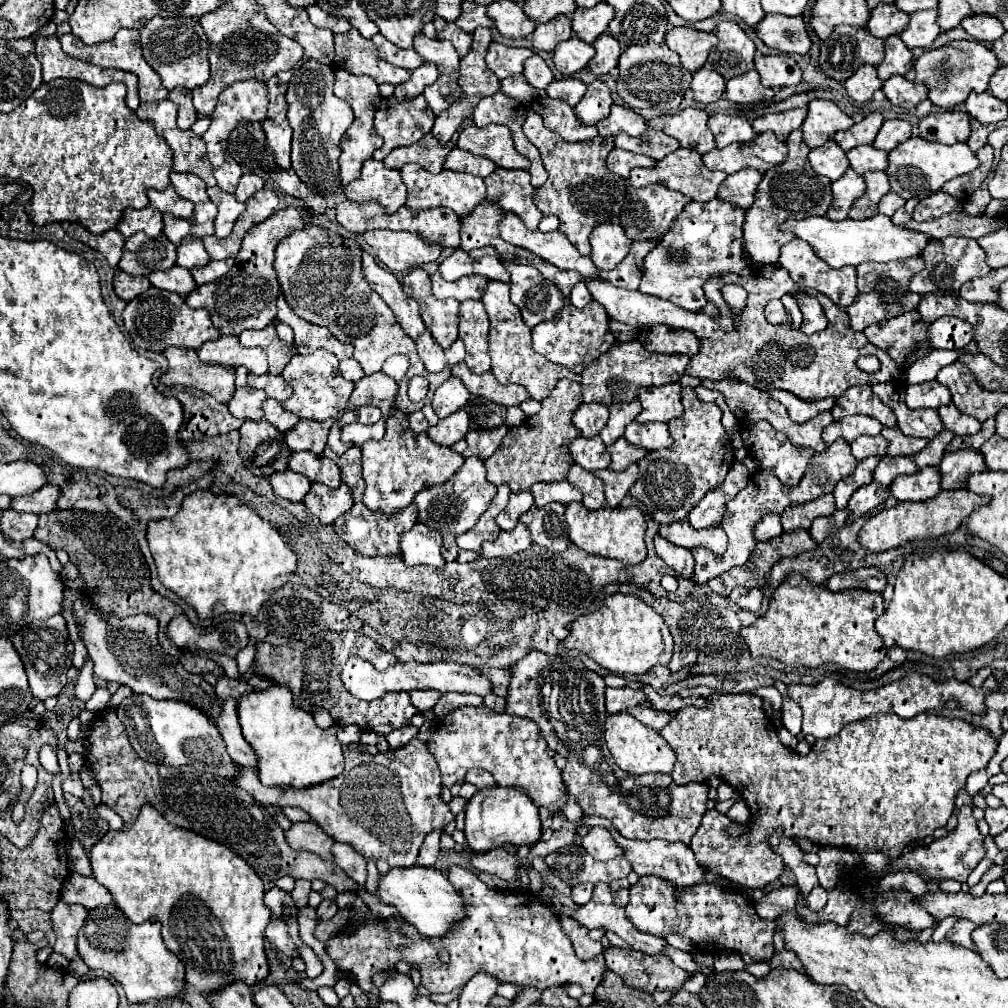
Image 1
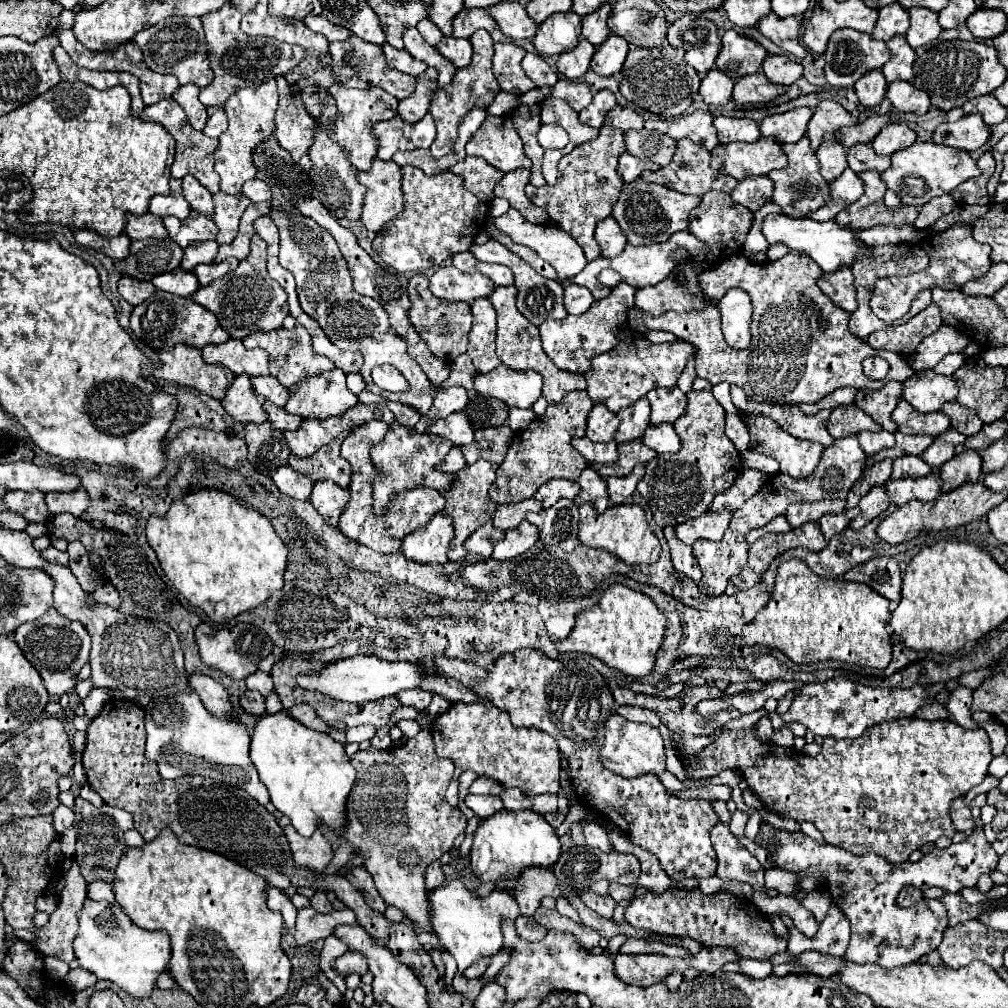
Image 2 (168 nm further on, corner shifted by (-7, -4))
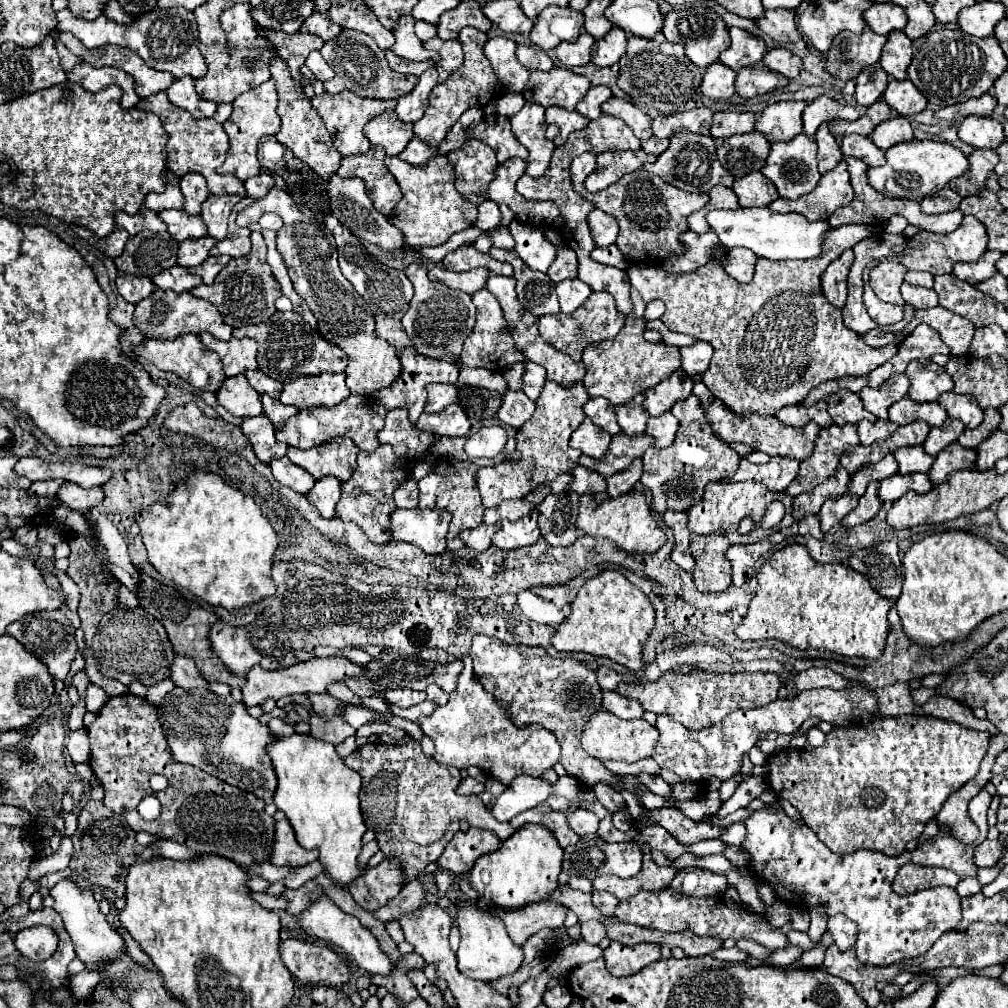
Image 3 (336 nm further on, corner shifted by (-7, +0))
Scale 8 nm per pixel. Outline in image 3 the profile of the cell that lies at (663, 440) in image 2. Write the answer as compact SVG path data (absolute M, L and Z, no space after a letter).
M663 413L659 417L649 417L645 433L655 439L657 449L663 449L675 441L677 429L679 429L679 421L673 417L673 413Z

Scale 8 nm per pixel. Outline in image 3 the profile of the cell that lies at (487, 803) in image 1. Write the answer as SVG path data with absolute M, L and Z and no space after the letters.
M527 823L517 833L501 841L497 851L481 855L469 871L469 881L471 887L483 899L487 899L489 905L501 909L521 909L529 903L547 899L551 891L557 889L561 861L563 861L563 849L557 843L555 835L543 825Z

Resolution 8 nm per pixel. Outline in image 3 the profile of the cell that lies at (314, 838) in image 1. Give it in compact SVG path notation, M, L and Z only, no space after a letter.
M287 819L277 821L277 825L275 825L275 849L271 853L271 863L289 865L289 867L303 867L315 859L319 859L319 851L301 847L299 841L295 839L293 827Z

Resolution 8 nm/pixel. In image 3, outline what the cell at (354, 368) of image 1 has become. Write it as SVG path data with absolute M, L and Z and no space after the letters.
M275 311L275 315L265 323L235 329L233 337L255 339L259 343L259 353L257 353L259 369L281 383L301 375L319 375L323 371L339 373L347 369L347 355L337 345L331 345L317 331L313 331L303 321L303 317L299 317L295 311L289 311L289 313Z

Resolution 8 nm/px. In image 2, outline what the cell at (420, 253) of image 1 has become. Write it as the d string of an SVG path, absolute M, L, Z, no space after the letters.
M405 165L401 167L401 175L403 175L403 199L405 199L405 207L401 217L391 219L375 237L373 241L373 249L377 251L377 255L395 272L407 273L428 269L431 266L439 266L447 261L449 257L453 257L455 253L463 253L471 247L473 239L477 233L481 233L487 227L487 219L489 219L489 207L485 203L481 203L475 195L471 195L465 187L459 175L451 173L451 171L443 171L439 175L425 175L421 169Z

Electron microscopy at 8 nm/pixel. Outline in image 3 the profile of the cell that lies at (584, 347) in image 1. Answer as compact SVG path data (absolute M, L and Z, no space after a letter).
M591 293L591 297L575 313L557 313L539 317L539 335L553 345L557 351L569 355L573 361L579 361L583 349L591 343L613 339L625 323L625 315L615 307L615 299L609 293Z

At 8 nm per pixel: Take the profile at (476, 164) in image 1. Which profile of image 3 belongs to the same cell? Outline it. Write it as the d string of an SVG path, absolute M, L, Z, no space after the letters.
M469 139L461 149L451 151L449 161L455 167L455 187L463 197L487 197L487 185L495 177L495 169L499 167L495 159L495 151L489 145L483 145L477 139Z

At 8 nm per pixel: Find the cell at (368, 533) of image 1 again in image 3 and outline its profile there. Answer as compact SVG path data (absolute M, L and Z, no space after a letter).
M379 445L375 451L359 451L357 465L353 477L341 487L341 499L335 513L343 521L357 523L371 541L383 545L391 539L391 513L397 509L393 491L407 479L407 461L399 461L391 445Z

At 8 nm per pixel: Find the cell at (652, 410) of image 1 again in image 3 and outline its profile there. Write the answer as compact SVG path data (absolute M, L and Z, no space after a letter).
M679 369L667 381L661 381L659 385L647 389L643 405L651 417L659 417L661 413L671 411L671 407L677 401L687 399L691 391L693 391L693 379L683 369Z

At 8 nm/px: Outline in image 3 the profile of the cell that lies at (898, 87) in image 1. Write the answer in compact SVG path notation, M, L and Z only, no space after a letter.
M907 79L889 81L883 97L903 117L921 113L927 107L927 99L923 97L923 93L919 93L919 89L915 89L915 85L911 85L911 81Z

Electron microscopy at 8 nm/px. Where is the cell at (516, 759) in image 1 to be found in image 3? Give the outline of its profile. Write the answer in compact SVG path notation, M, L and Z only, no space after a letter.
M465 655L461 661L463 671L459 675L457 689L449 695L449 703L437 707L433 715L419 719L419 727L435 743L435 761L443 765L455 765L457 769L475 765L503 785L509 785L517 775L523 773L541 777L559 761L561 745L557 737L541 725L517 727L511 719L509 705L485 691L479 679L473 675L471 657Z

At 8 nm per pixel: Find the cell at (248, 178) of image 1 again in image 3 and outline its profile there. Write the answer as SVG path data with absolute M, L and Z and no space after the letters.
M259 173L259 175L245 181L245 191L247 191L247 197L261 199L261 197L267 195L267 191L273 185L275 185L275 181L273 181L273 177L269 173Z

